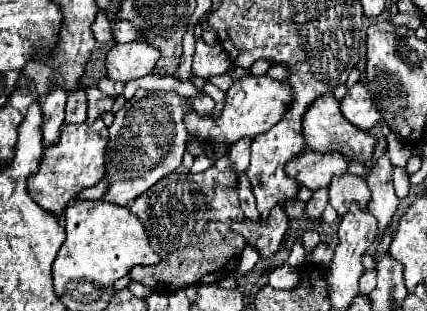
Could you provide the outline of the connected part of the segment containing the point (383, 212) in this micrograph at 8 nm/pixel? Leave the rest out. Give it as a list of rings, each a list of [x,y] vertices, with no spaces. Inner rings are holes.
[[[384,153],[384,157],[380,157],[378,165],[368,173],[366,183],[372,189],[370,213],[378,219],[378,233],[382,235],[398,207],[398,197],[396,197],[394,185],[392,185],[392,163],[386,153]]]

